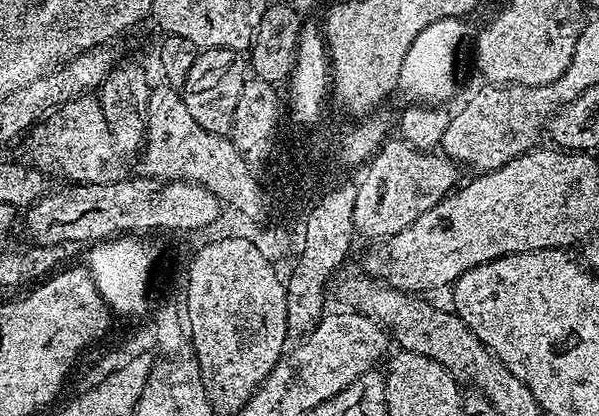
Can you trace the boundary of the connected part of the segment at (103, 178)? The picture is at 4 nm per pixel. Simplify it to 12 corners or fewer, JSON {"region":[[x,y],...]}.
{"region":[[93,95],[29,133],[29,163],[71,185],[115,184],[123,157]]}

